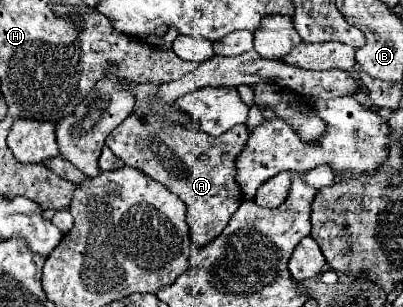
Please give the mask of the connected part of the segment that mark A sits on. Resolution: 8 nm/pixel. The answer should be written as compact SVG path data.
M131 114L107 136L107 146L125 164L149 174L187 204L189 234L197 246L205 246L223 232L231 214L243 202L241 188L235 180L235 160L243 150L247 136L247 124L237 124L225 134L213 138L205 132L171 124L159 116L137 118Z

